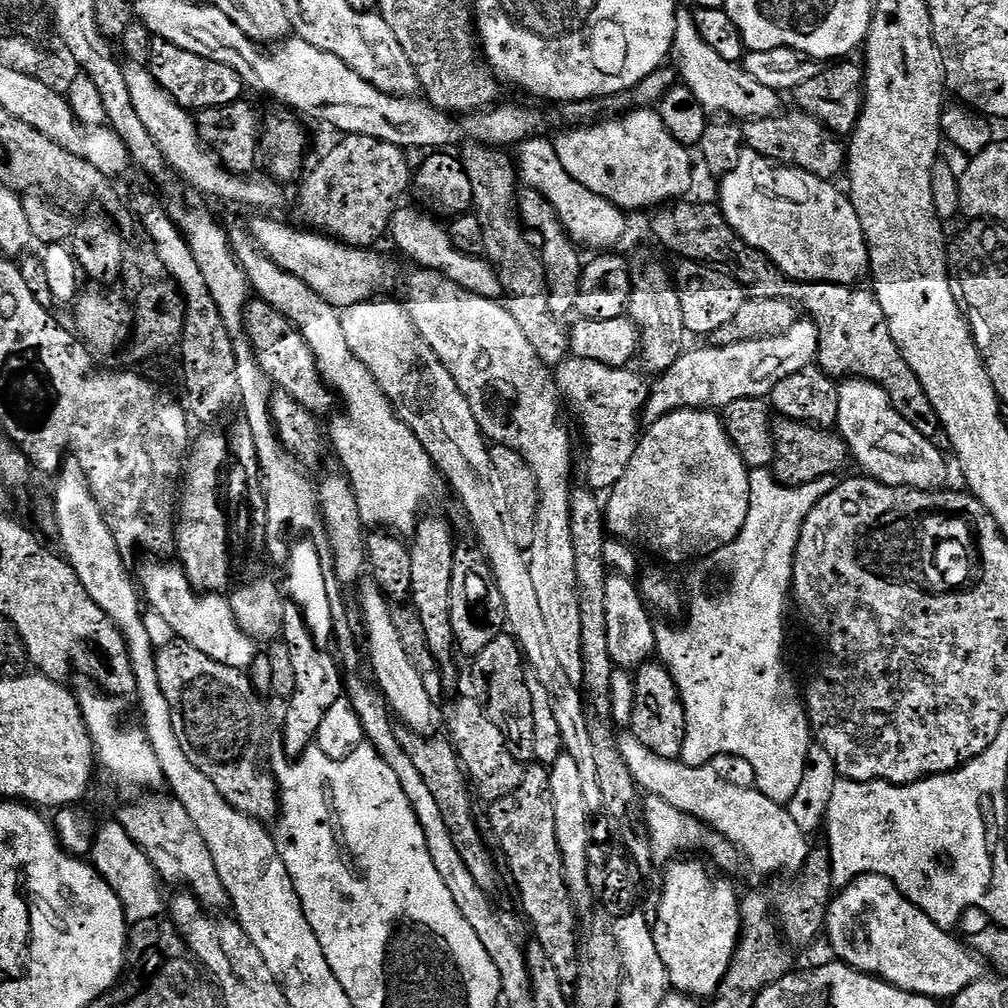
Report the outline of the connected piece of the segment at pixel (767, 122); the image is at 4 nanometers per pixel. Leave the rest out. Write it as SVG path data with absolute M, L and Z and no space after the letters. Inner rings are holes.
M785 111L783 114L767 116L764 120L753 120L746 128L747 147L769 156L769 161L779 162L784 166L801 168L804 172L812 172L823 180L832 180L846 168L846 144L839 135L833 132L823 119L817 118L807 111Z

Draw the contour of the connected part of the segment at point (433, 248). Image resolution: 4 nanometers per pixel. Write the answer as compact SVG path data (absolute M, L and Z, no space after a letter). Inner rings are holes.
M402 206L395 212L389 228L389 235L395 244L402 251L416 256L429 269L437 269L447 272L449 277L464 286L466 289L477 292L483 296L491 297L493 295L492 284L496 280L493 268L489 261L480 257L469 255L459 246L453 233L438 220L428 214L416 210L408 210L408 207Z

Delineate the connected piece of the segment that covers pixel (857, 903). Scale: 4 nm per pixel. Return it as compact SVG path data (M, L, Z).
M858 876L851 881L852 885L845 890L844 893L837 895L835 899L828 905L828 916L826 925L826 937L832 943L832 948L837 952L839 959L843 963L851 965L852 968L859 969L860 972L867 972L870 976L878 976L881 980L887 981L888 984L892 984L895 988L901 988L904 992L910 992L913 996L929 996L930 999L937 1002L943 1002L947 998L955 998L962 990L966 990L976 980L981 979L982 972L980 972L980 964L982 960L979 955L967 943L964 944L960 940L955 940L951 936L949 929L945 925L938 924L936 921L931 920L930 917L923 912L923 910L917 906L913 900L909 900L905 896L904 891L900 889L899 884L885 876Z

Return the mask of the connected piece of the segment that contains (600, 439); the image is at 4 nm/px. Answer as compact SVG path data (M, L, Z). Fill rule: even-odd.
M583 358L584 360L568 360L565 362L561 368L558 368L558 381L559 386L562 389L563 395L566 397L567 403L568 400L573 404L576 408L581 408L582 411L588 415L588 444L592 447L592 469L589 470L588 476L592 479L591 487L593 489L596 488L612 488L616 484L620 483L623 479L623 482L627 479L629 475L630 468L628 470L628 465L631 464L635 454L636 454L636 442L638 440L638 420L640 418L640 414L646 404L649 403L650 400L650 384L647 382L636 372L632 371L632 368L614 368L610 366L606 366L604 363L598 363L597 360L593 360L591 358Z

